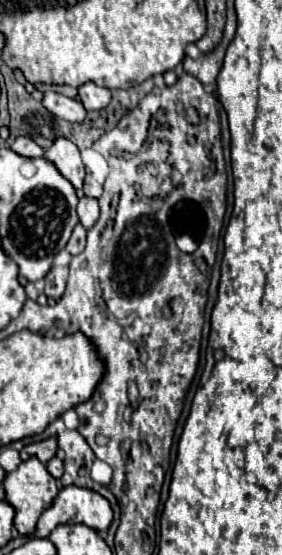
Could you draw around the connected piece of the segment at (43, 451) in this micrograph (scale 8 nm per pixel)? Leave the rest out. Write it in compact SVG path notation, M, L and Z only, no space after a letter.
M48 437L44 441L26 445L20 451L20 458L22 461L26 461L30 457L38 457L42 463L48 463L56 455L56 449L58 449L58 439L56 437Z

